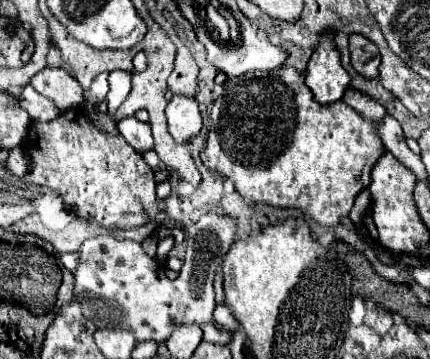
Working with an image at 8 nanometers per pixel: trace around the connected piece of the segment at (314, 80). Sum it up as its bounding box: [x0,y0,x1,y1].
[306,30,350,104]

